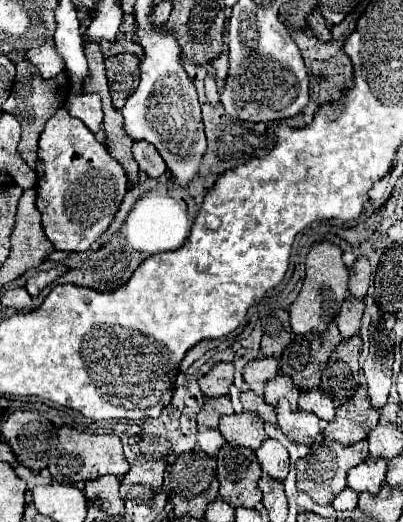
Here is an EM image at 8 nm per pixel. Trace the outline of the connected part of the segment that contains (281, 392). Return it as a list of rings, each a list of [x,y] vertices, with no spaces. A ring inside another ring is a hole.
[[[276,375],[272,381],[268,381],[268,385],[266,385],[266,395],[264,395],[264,399],[266,399],[266,403],[268,405],[276,405],[278,403],[278,399],[288,399],[290,401],[290,409],[292,411],[298,411],[298,395],[300,395],[300,391],[296,389],[296,385],[292,383],[292,379],[288,377],[288,375]]]

